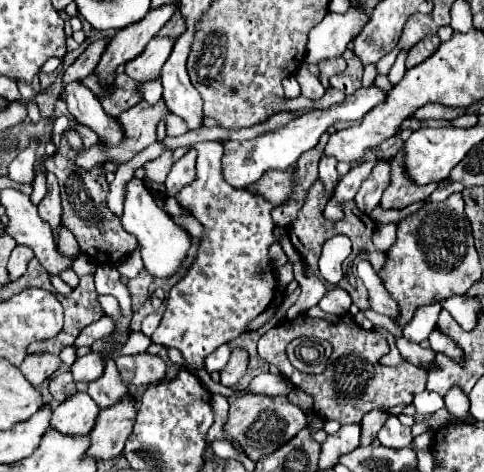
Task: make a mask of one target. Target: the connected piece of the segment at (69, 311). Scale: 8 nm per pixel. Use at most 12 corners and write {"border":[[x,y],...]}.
{"border":[[83,276],[69,296],[59,296],[65,326],[41,350],[59,354],[79,332],[105,314],[93,276]]}

